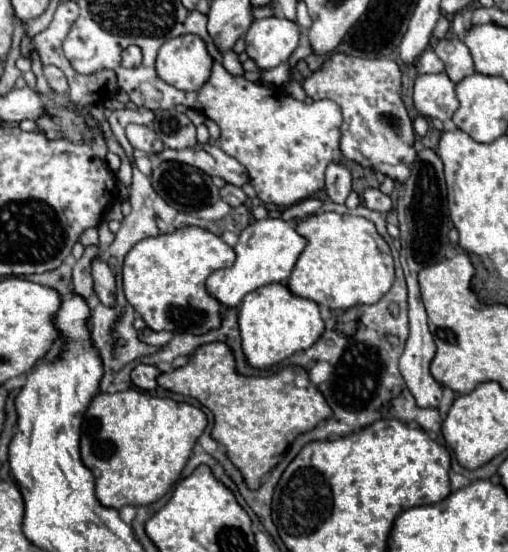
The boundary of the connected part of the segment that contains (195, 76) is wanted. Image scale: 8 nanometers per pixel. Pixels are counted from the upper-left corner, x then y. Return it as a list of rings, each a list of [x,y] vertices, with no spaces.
[[[185,33],[163,43],[155,69],[165,83],[181,91],[195,91],[201,89],[211,75],[211,55],[201,37]]]

